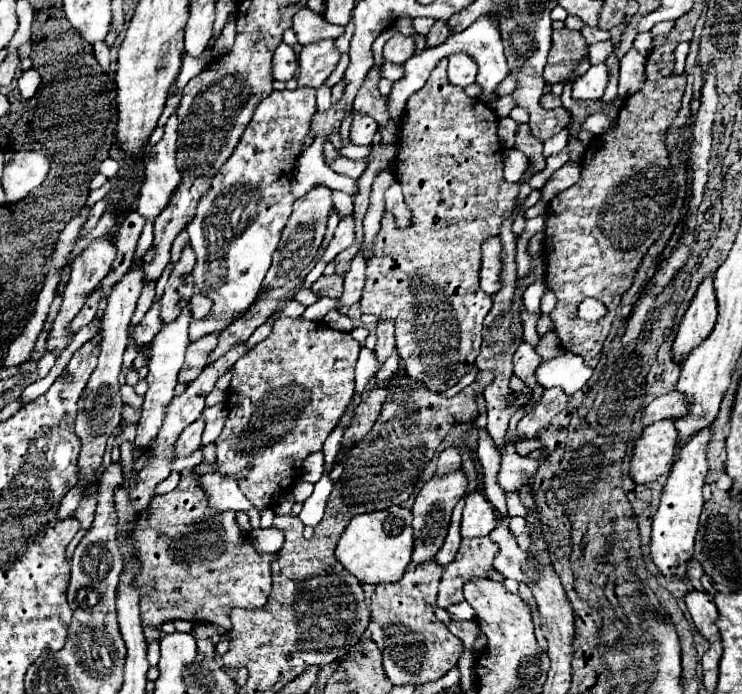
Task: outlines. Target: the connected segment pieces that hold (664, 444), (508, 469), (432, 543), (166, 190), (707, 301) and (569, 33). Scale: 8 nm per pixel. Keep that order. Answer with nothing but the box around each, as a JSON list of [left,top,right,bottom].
[[630,421,676,483],[498,433,540,493],[412,467,468,563],[136,115,180,223],[672,277,716,365],[544,29,588,85]]

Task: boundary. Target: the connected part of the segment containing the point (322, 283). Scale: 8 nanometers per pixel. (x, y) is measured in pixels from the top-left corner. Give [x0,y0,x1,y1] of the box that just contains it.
[314,273,344,299]

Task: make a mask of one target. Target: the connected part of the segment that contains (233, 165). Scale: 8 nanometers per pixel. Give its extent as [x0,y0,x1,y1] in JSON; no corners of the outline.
[186,89,314,343]

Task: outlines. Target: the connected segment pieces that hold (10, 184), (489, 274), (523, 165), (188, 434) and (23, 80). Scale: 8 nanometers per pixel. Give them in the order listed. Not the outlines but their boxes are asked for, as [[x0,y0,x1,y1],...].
[[2,151,50,201],[480,237,504,295],[502,148,528,183],[176,417,204,457],[18,69,41,103]]

